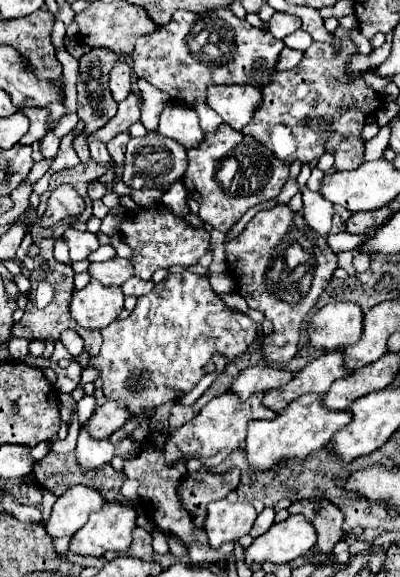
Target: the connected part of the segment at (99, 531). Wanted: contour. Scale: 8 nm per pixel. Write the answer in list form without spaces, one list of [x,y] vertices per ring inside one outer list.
[[[120,502],[104,504],[104,510],[90,516],[90,520],[72,536],[70,552],[80,556],[104,556],[108,550],[126,552],[132,544],[132,530],[136,526],[136,512]]]

